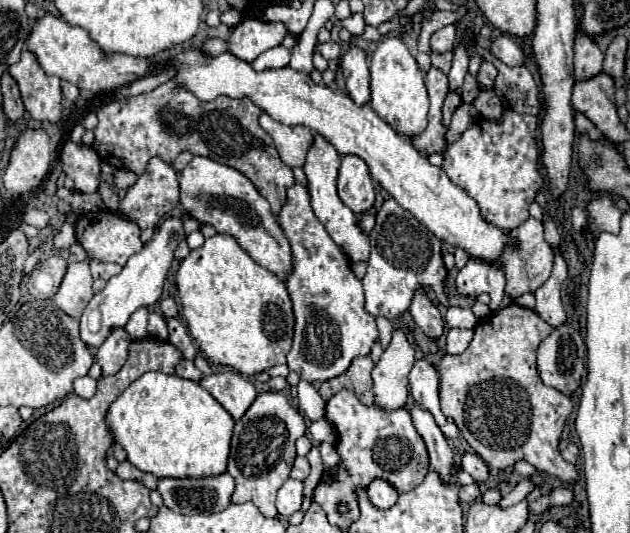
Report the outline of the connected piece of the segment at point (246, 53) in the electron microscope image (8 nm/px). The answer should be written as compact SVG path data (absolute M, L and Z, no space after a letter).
M249 17L233 29L227 43L229 43L229 51L235 57L251 63L263 51L275 45L281 45L285 35L287 35L287 27L283 23L273 23L273 21L267 23L267 21Z

